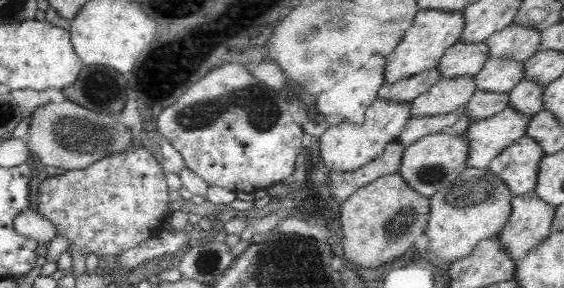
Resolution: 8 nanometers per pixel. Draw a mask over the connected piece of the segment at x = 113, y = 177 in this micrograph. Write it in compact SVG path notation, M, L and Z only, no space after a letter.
M144 147L125 149L125 152L111 153L109 157L95 161L88 168L66 170L43 180L38 188L35 211L57 226L57 235L71 240L68 252L76 250L85 257L88 253L96 253L98 257L118 256L164 229L171 211L168 205L170 189L165 174L162 164L150 150Z

